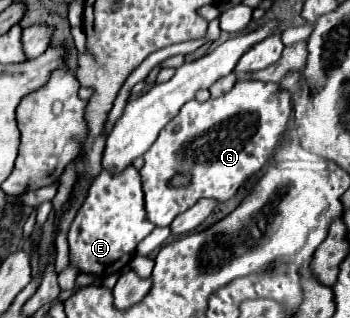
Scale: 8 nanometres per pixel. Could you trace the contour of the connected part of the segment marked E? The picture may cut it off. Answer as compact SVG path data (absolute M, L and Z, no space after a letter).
M129 166L121 172L103 168L89 188L89 196L77 212L69 230L69 252L79 272L107 276L129 264L137 244L155 228L143 208L143 190L139 170Z

